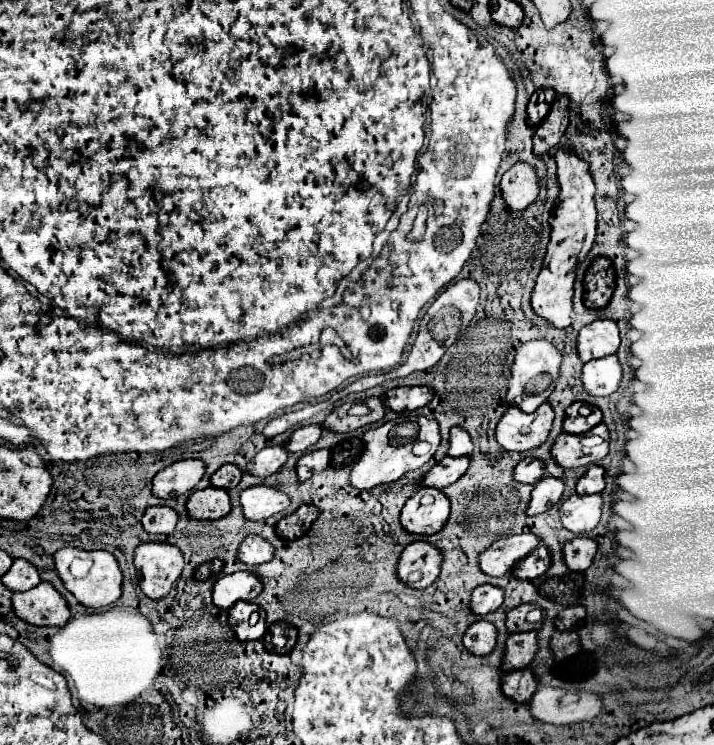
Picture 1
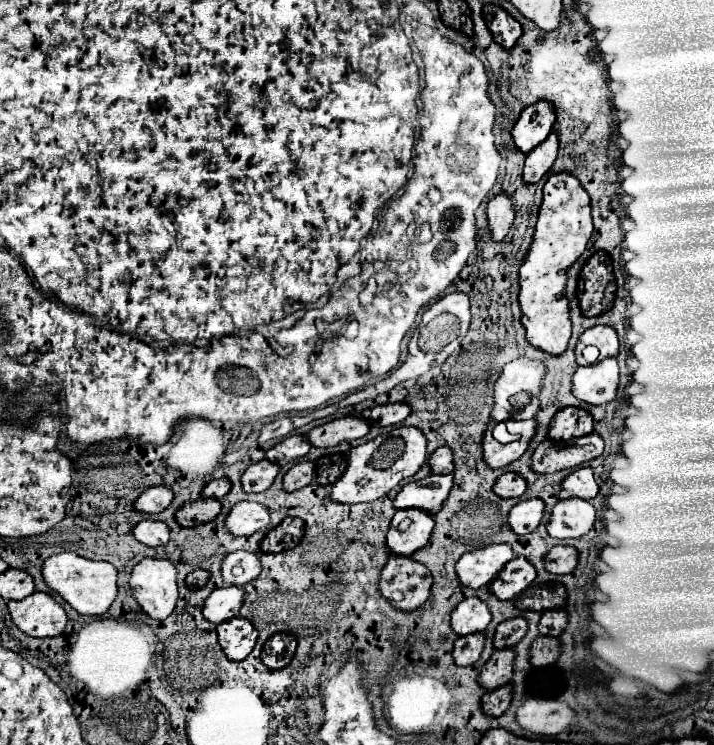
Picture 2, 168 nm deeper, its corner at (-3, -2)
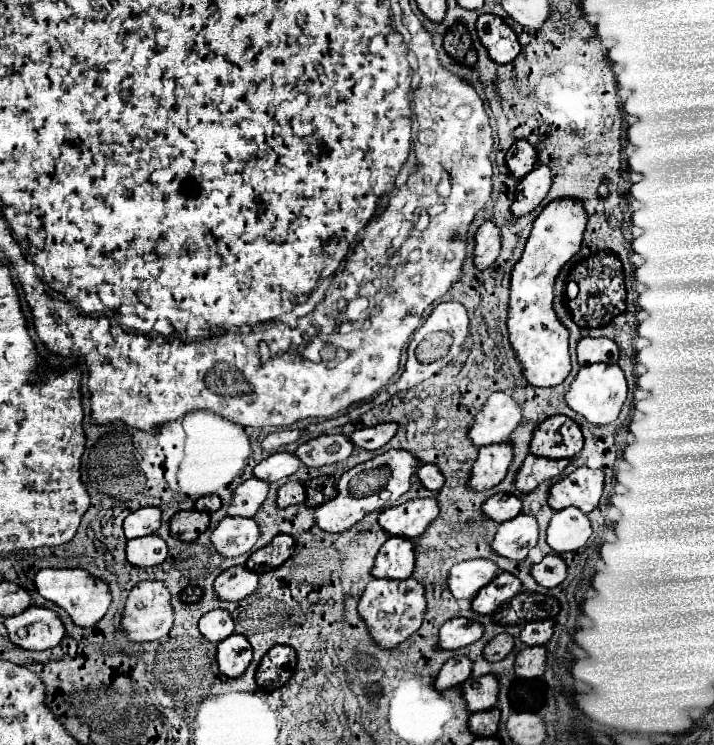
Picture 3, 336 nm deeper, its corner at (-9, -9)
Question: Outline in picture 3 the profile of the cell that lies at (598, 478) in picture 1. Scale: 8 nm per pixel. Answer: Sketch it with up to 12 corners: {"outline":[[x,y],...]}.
{"outline":[[581,467],[551,487],[555,511],[599,507],[603,471]]}

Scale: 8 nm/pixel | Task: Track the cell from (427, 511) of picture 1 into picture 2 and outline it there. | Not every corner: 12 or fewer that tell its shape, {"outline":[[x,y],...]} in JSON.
{"outline":[[397,510],[389,552],[409,558],[429,542],[433,518]]}

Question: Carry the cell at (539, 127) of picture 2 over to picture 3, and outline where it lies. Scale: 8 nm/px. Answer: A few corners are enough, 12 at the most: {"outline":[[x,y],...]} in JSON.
{"outline":[[517,139],[505,155],[515,179],[525,177],[537,163],[539,151]]}

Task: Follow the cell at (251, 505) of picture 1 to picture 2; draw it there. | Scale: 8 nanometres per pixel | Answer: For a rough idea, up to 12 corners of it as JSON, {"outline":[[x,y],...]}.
{"outline":[[257,502],[235,504],[225,528],[251,536],[265,528],[269,510]]}

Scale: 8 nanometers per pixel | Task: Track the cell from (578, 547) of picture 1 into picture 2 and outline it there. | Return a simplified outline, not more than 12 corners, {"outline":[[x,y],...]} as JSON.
{"outline":[[553,546],[545,554],[545,570],[569,574],[577,566],[577,550]]}

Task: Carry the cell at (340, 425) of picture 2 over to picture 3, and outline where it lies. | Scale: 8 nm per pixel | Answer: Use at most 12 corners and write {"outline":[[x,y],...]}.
{"outline":[[319,435],[295,451],[307,467],[345,461],[345,435]]}

